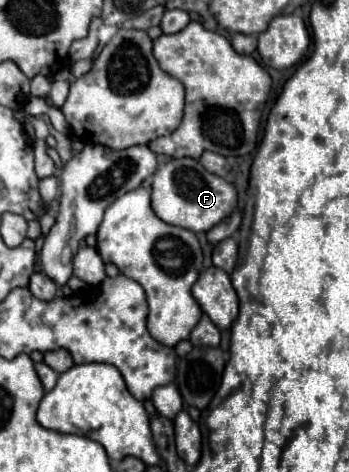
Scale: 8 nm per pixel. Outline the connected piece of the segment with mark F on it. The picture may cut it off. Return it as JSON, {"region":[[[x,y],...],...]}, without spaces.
{"region":[[[191,157],[171,159],[165,165],[161,165],[151,179],[151,187],[153,187],[151,207],[155,215],[169,225],[191,229],[193,233],[209,231],[237,205],[235,187],[225,179],[207,173],[203,165]]]}

